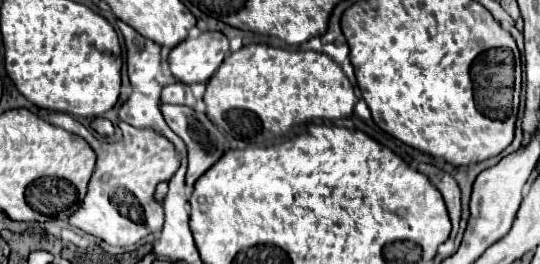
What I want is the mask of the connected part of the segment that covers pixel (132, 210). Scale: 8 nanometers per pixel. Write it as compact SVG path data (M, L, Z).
M51 113L49 121L65 131L71 131L87 139L87 143L91 143L91 147L95 147L97 153L97 167L89 183L87 199L83 201L83 207L79 207L79 211L71 215L69 223L115 247L133 247L141 239L155 235L155 231L143 231L145 219L155 223L163 221L163 209L153 195L155 195L155 187L161 181L171 181L171 177L179 169L175 147L161 135L155 135L155 131L135 129L127 123L121 123L123 139L115 143L107 143L99 139L95 131L79 123L73 115Z

